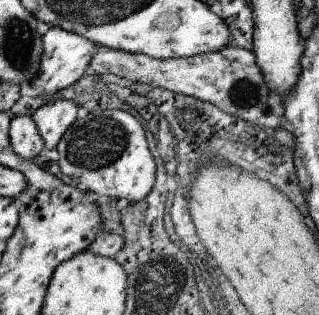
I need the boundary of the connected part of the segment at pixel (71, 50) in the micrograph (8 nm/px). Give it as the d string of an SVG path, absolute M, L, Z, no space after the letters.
M52 27L44 33L42 37L42 57L40 57L40 73L38 77L34 77L34 81L30 81L30 85L26 87L26 91L38 89L42 93L42 97L52 97L54 93L60 93L62 89L68 89L70 85L74 85L82 75L88 73L90 67L90 59L96 51L96 45L90 39L84 39L82 35L74 35L72 31L64 31L60 27Z

